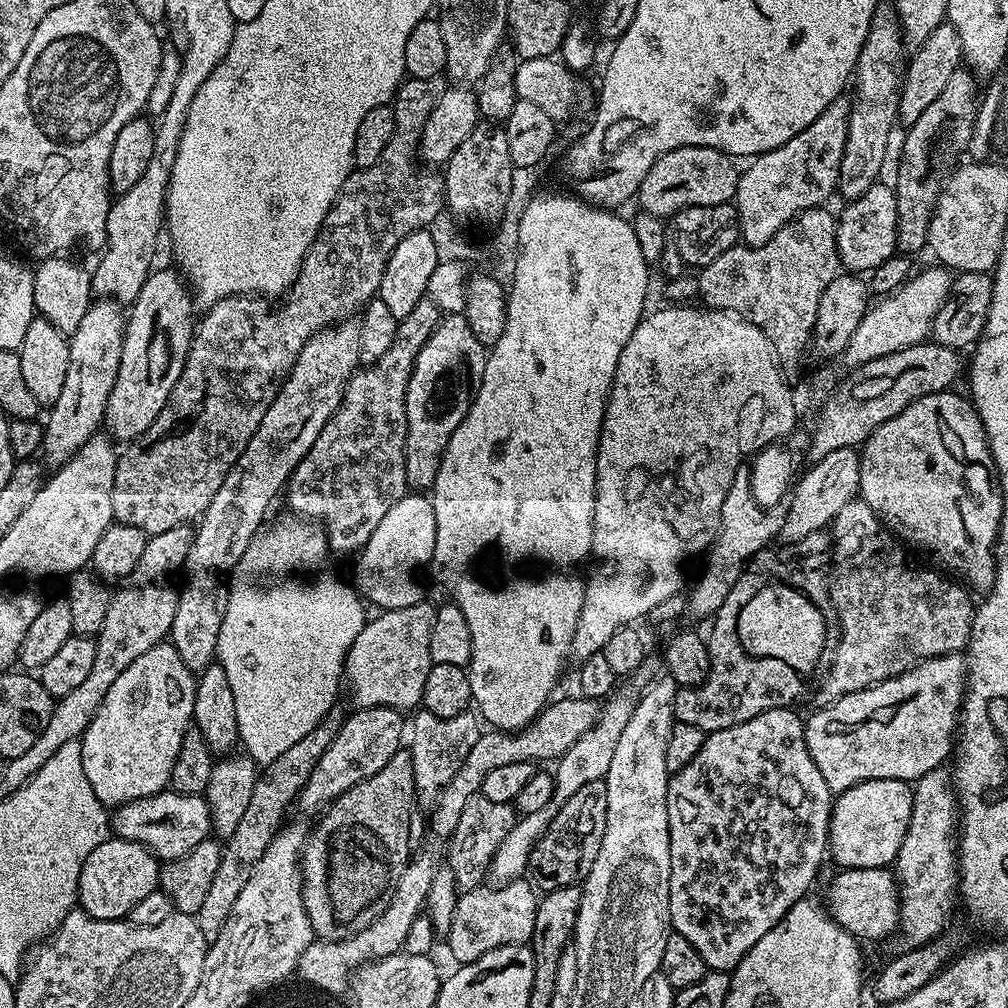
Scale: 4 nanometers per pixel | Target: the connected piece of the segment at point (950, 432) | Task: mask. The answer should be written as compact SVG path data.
M956 390L926 394L910 402L906 410L890 418L890 422L882 422L882 426L878 426L868 440L864 441L859 454L858 496L868 503L870 510L874 510L880 523L893 536L909 545L912 543L918 551L932 556L931 563L941 564L936 566L945 573L957 577L968 576L967 583L973 589L991 588L994 579L994 545L998 539L1000 519L1006 510L1006 502L1000 493L992 463L992 451L980 415L976 413L971 399L967 395L959 396Z

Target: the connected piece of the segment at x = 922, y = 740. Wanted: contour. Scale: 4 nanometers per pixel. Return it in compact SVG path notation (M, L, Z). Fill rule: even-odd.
M953 654L950 656L935 656L929 660L923 660L921 664L916 664L910 670L898 674L889 680L883 680L881 684L870 686L866 690L858 690L854 694L846 694L840 700L833 700L825 703L824 708L820 708L812 717L804 720L804 737L806 738L806 750L810 750L810 758L814 758L814 766L818 766L818 771L822 773L822 778L826 778L826 786L833 794L839 794L855 784L866 782L868 779L902 779L915 782L922 778L930 770L941 767L945 763L944 759L951 757L954 752L954 741L958 736L958 725L960 723L960 710L964 703L964 693L966 691L966 660L963 655Z

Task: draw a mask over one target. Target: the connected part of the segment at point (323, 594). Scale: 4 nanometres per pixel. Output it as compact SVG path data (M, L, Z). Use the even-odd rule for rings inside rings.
M300 518L293 521L284 528L286 535L296 536L293 540L269 530L256 533L245 556L230 572L232 580L228 584L226 618L222 618L222 630L218 630L216 660L226 670L230 690L234 690L239 743L242 748L244 744L243 751L260 766L274 762L278 754L286 754L298 738L310 734L310 730L318 727L331 713L328 711L336 700L336 694L342 690L348 651L366 623L365 603L349 585L348 589L332 576L324 576L320 580L324 555L330 552L327 539L320 536L318 540L304 541L300 536L310 535L313 525ZM292 552L300 557L293 564L280 564L290 559Z

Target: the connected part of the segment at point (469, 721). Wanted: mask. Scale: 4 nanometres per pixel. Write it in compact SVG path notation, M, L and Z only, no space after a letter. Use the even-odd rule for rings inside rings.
M425 710L417 711L416 714L417 716L410 720L410 751L414 762L416 794L421 801L424 799L432 802L440 795L446 782L450 782L450 778L458 774L458 766L466 762L466 754L470 754L474 742L478 742L482 724L477 713L472 710L455 714L453 717L436 717Z

